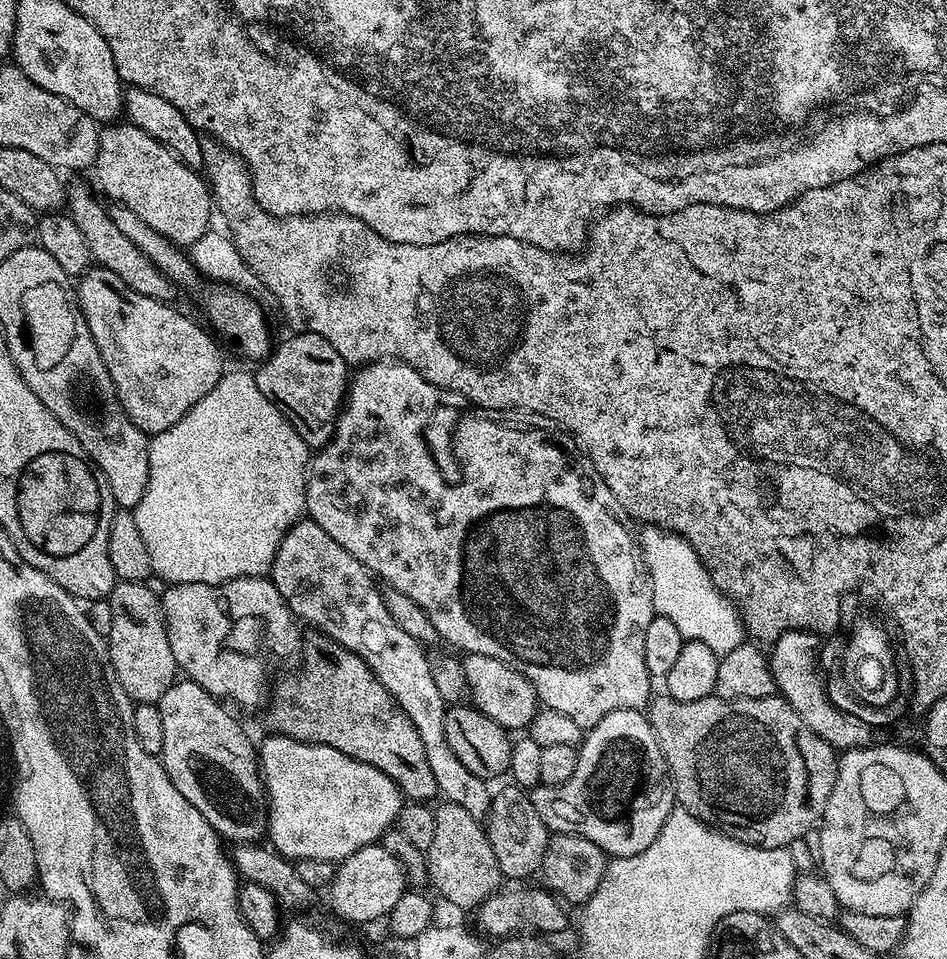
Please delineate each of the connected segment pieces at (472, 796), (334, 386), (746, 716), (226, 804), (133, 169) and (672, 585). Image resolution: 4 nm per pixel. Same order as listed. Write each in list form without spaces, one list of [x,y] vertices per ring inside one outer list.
[[[301,518],[282,538],[274,554],[270,579],[278,594],[282,594],[282,598],[288,603],[288,608],[297,621],[305,625],[308,623],[312,627],[309,629],[315,630],[319,635],[330,637],[346,650],[358,654],[358,658],[362,658],[362,662],[366,662],[366,666],[374,670],[378,682],[386,686],[394,702],[398,702],[398,706],[406,714],[406,718],[414,722],[418,730],[418,738],[422,738],[422,746],[426,750],[430,774],[434,774],[437,793],[447,803],[462,806],[462,810],[474,814],[476,820],[483,821],[492,808],[493,789],[488,789],[491,788],[489,781],[478,778],[478,774],[470,774],[470,770],[462,766],[458,754],[450,750],[450,742],[446,742],[446,718],[444,717],[446,705],[442,694],[438,694],[438,686],[434,686],[434,674],[430,674],[429,653],[425,645],[410,638],[410,634],[406,634],[406,630],[402,630],[402,626],[394,622],[390,610],[386,610],[383,591],[379,587],[376,589],[377,581],[372,573],[362,562],[358,562],[358,558],[354,558],[354,554],[342,550],[342,546],[338,546],[338,542],[334,542],[334,538],[330,538],[330,534],[322,530],[322,526],[318,526],[310,518]]]
[[[296,332],[289,340],[284,340],[275,345],[272,351],[264,357],[259,365],[260,369],[255,369],[256,385],[266,398],[270,398],[282,410],[282,414],[298,430],[298,438],[306,442],[309,450],[319,450],[325,444],[332,441],[332,434],[336,431],[336,417],[340,414],[340,409],[346,399],[346,393],[350,387],[350,365],[344,361],[342,354],[322,338],[322,334],[313,332]]]
[[[667,694],[659,696],[657,695],[649,703],[646,715],[652,724],[656,740],[660,743],[664,760],[668,764],[668,774],[672,777],[672,786],[679,807],[685,808],[688,813],[698,820],[703,820],[707,825],[722,826],[720,824],[725,824],[723,826],[725,829],[739,834],[754,847],[787,848],[794,845],[795,840],[802,839],[812,827],[813,831],[821,823],[826,810],[826,802],[834,790],[838,752],[837,749],[830,746],[830,742],[818,738],[818,734],[814,734],[814,730],[810,730],[810,726],[806,726],[806,722],[802,722],[802,718],[798,718],[798,714],[786,703],[783,696],[773,694],[757,700],[723,700],[720,696],[713,694],[706,698],[698,698],[698,702],[678,702],[673,696]]]
[[[177,679],[158,703],[163,727],[160,756],[170,782],[178,786],[178,794],[190,806],[203,806],[202,818],[225,841],[259,841],[268,831],[268,797],[254,740],[252,744],[223,703],[193,680]]]
[[[112,122],[101,131],[95,172],[100,179],[99,191],[109,201],[124,204],[134,210],[134,214],[138,214],[138,218],[142,218],[142,222],[146,222],[150,230],[154,230],[174,245],[191,246],[210,228],[208,219],[211,218],[212,212],[214,216],[214,201],[205,177],[195,169],[187,168],[170,149],[150,138],[150,134],[136,128],[131,122]]]
[[[648,526],[643,530],[644,533],[639,533],[638,543],[643,551],[644,561],[648,564],[648,573],[652,579],[656,615],[670,618],[670,622],[674,622],[674,626],[678,626],[678,630],[685,640],[706,642],[706,646],[710,646],[710,650],[714,650],[714,654],[719,657],[730,654],[730,650],[745,643],[746,633],[744,624],[740,620],[739,610],[724,593],[718,590],[718,586],[714,586],[706,566],[700,561],[698,554],[690,547],[688,541],[671,530],[655,526]]]

